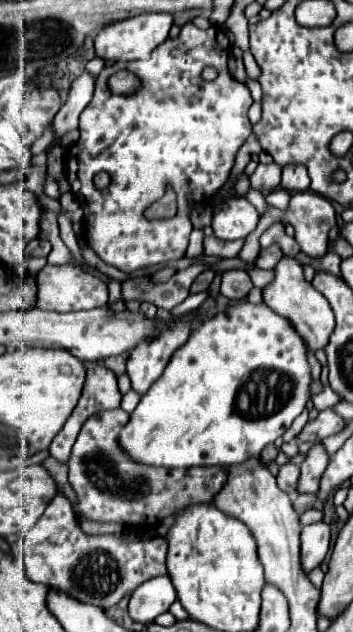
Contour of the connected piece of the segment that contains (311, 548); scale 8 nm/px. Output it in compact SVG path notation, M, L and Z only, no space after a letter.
M324 521L302 527L302 567L312 571L314 565L320 565L330 547L330 525Z

